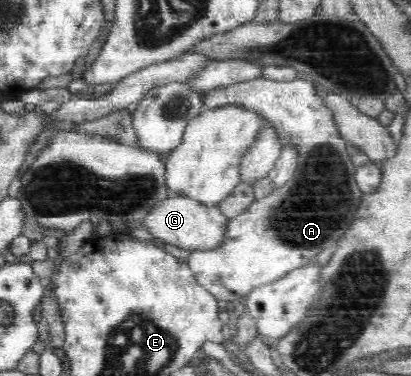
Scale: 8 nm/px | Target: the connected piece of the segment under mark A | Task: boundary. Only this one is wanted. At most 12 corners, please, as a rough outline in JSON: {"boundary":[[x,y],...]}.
{"boundary":[[309,78],[212,89],[298,152],[292,179],[191,251],[232,303],[331,250],[363,193]]}

